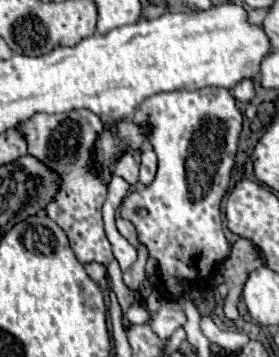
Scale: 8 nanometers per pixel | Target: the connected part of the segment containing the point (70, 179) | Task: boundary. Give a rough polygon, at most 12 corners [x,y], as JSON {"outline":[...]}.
{"outline":[[95,112],[39,114],[19,126],[29,154],[61,176],[47,216],[81,264],[113,260],[89,168]]}

